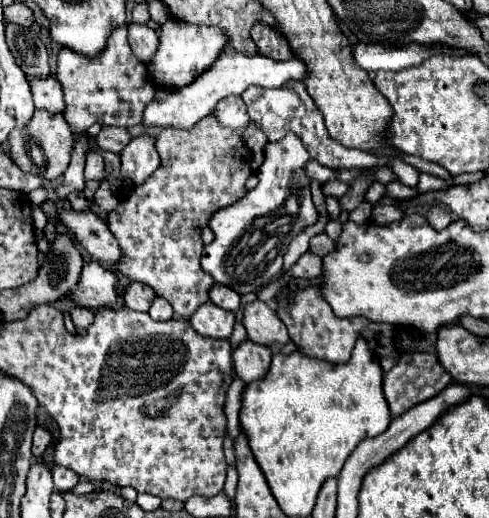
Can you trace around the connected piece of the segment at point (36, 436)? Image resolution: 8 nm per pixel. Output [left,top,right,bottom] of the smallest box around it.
[31,426,51,458]

